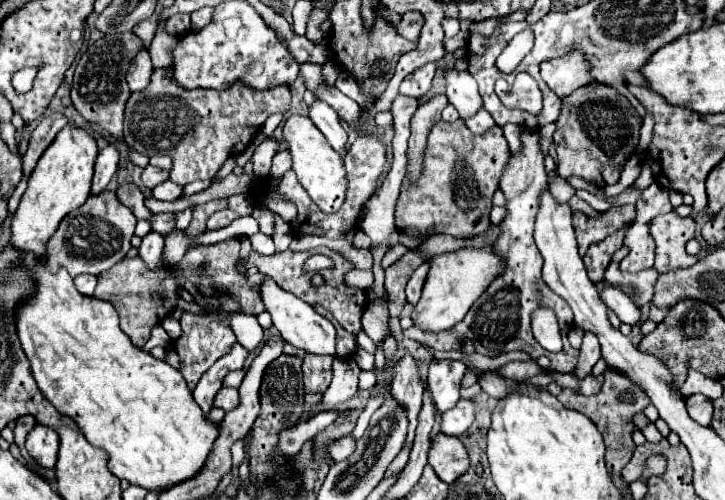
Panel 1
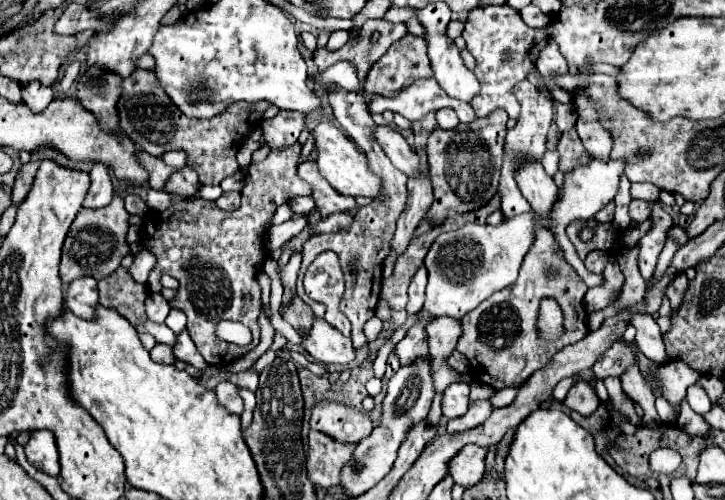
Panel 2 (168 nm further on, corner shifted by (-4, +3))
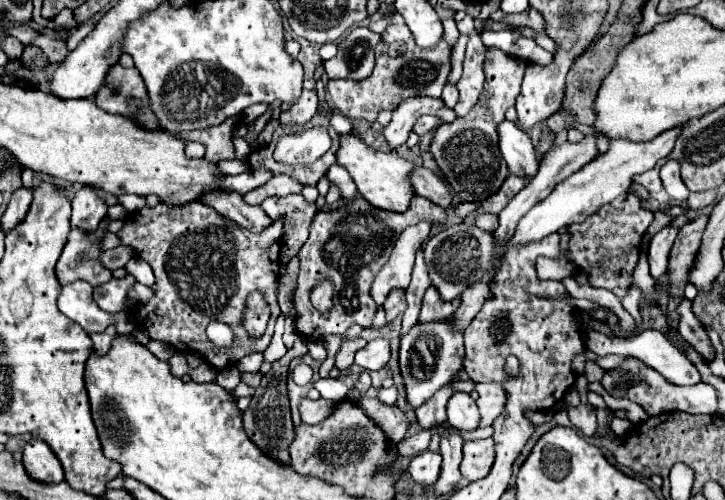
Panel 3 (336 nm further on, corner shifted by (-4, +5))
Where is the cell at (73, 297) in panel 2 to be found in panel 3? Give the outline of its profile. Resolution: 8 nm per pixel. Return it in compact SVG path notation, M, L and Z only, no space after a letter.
M76 280L62 286L58 308L70 320L78 322L88 334L104 332L108 326L116 326L118 334L132 334L134 318L126 312L102 312L102 308L92 300L92 284L86 280Z

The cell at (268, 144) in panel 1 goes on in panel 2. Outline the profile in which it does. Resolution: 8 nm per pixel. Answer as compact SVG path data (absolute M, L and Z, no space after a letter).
M280 110L272 120L262 122L264 140L270 144L270 148L284 148L284 146L294 144L304 128L306 116L308 114L304 112Z

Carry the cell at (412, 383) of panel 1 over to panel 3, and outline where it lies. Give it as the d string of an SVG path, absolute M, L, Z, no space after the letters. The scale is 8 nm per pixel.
M428 288L426 290L426 296L424 296L424 302L422 302L422 312L420 312L420 322L426 322L426 320L442 320L446 316L450 316L456 308L458 308L458 302L460 298L452 300L452 302L444 302L440 300L436 288Z

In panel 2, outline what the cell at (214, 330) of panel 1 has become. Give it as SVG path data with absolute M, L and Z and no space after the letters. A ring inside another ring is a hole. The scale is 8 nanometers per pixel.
M294 142L288 148L272 150L260 164L250 164L242 206L234 212L220 210L214 202L204 198L182 198L172 194L170 208L164 212L146 212L144 216L140 244L156 256L156 272L170 274L178 280L178 292L170 300L170 306L188 316L186 330L210 366L228 366L260 342L258 316L262 308L262 290L256 276L268 258L264 234L278 206L296 196L312 194L310 184L298 178L296 168L304 160L316 160L316 152L318 150L314 148L306 158L302 158L302 144ZM222 318L250 326L254 342L244 348L220 342L214 330Z

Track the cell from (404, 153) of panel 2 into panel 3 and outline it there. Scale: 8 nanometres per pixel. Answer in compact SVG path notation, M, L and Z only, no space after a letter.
M414 166L414 170L410 172L410 184L416 194L436 202L442 208L446 208L452 200L450 188L434 172L430 172L424 166Z

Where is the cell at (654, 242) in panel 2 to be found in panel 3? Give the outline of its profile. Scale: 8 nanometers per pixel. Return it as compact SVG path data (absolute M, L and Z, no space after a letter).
M664 226L648 246L648 262L650 262L650 274L654 280L664 276L668 272L668 256L674 244L674 238L678 234L678 228Z

